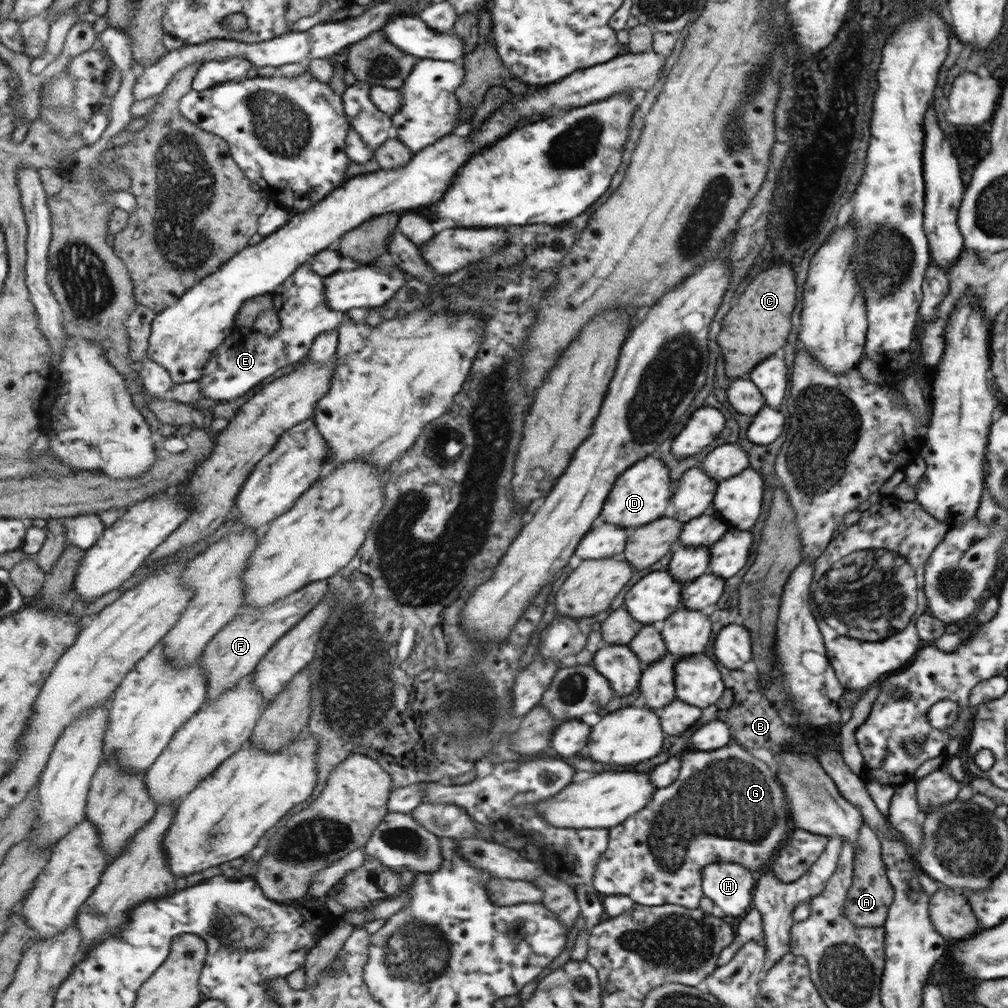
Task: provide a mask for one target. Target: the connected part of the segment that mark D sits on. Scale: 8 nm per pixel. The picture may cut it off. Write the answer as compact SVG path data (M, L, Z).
M651 454L633 463L615 480L615 485L612 486L611 493L601 511L602 521L630 530L635 529L663 516L669 504L669 496L671 496L669 469L661 459Z

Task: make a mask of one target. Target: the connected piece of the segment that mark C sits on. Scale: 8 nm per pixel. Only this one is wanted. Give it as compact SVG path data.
M789 266L771 268L767 272L761 272L761 276L757 276L757 280L753 280L743 290L737 304L727 312L727 316L723 318L719 338L717 338L717 344L723 350L727 376L747 374L757 362L785 348L787 338L793 336L791 312L795 308L795 298L802 297L795 296L797 292L795 276L797 274L791 272Z

